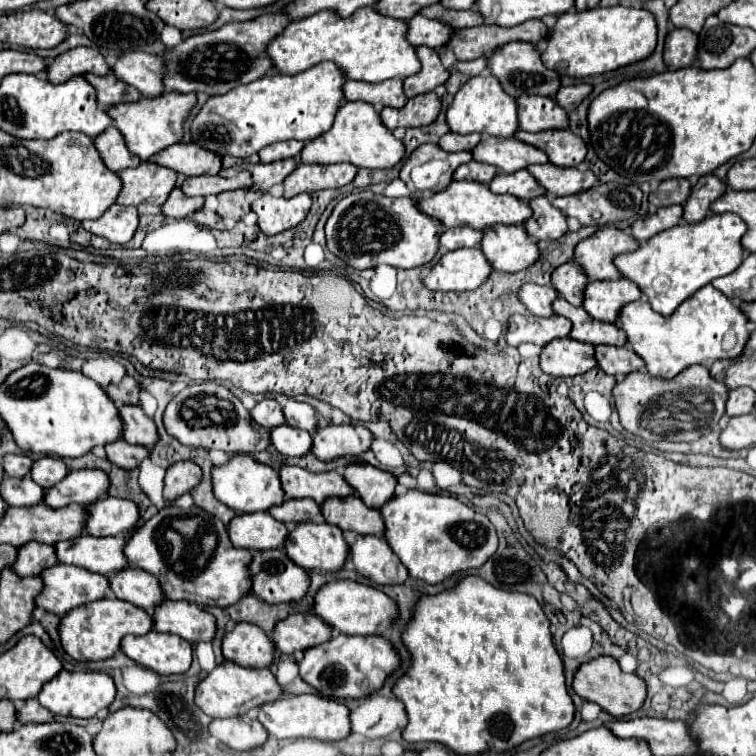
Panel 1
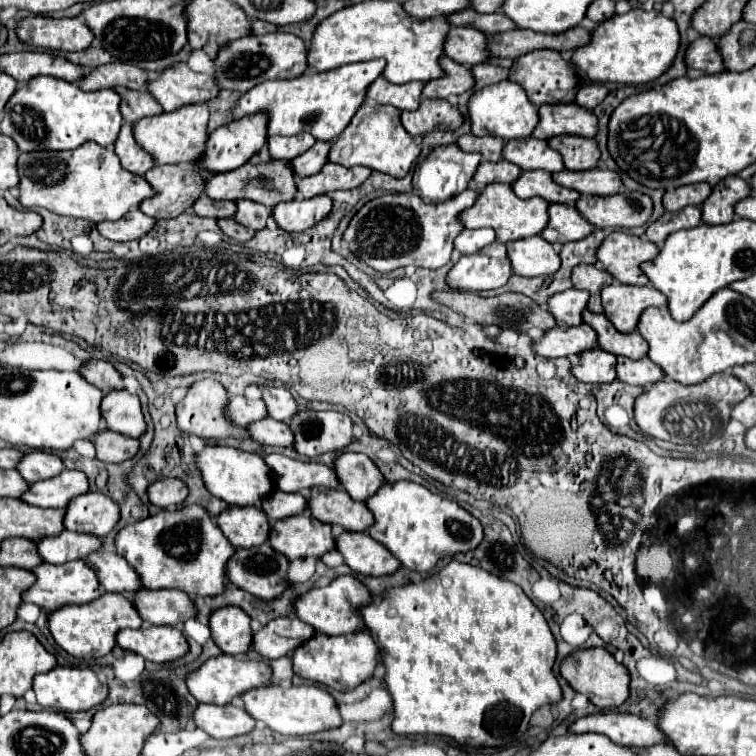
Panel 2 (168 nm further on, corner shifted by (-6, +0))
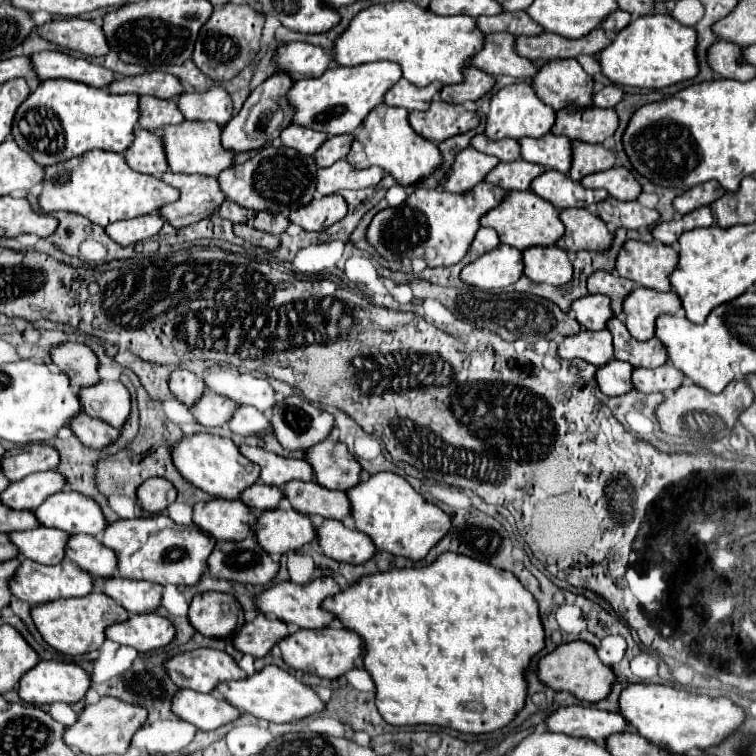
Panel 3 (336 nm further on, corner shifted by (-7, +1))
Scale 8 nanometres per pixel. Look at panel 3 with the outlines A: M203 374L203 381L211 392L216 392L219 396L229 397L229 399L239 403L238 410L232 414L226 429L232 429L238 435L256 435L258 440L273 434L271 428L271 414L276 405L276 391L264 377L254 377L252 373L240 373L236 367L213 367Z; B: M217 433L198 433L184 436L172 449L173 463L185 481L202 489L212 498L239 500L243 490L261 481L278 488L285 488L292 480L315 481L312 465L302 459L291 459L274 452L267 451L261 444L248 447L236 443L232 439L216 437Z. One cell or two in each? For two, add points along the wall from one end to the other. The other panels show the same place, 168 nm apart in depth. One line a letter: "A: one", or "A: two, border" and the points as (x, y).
A: two, border (239, 404), (252, 405), (269, 419)
B: two, border (239, 445), (239, 451), (258, 466), (260, 480)

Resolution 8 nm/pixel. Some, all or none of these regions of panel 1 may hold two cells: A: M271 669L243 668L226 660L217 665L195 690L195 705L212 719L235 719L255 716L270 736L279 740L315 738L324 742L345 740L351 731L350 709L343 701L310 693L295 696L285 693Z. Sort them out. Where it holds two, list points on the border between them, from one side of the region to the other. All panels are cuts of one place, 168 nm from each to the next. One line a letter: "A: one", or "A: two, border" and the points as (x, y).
A: two, border (285, 694), (277, 700), (259, 707), (255, 711), (255, 715)

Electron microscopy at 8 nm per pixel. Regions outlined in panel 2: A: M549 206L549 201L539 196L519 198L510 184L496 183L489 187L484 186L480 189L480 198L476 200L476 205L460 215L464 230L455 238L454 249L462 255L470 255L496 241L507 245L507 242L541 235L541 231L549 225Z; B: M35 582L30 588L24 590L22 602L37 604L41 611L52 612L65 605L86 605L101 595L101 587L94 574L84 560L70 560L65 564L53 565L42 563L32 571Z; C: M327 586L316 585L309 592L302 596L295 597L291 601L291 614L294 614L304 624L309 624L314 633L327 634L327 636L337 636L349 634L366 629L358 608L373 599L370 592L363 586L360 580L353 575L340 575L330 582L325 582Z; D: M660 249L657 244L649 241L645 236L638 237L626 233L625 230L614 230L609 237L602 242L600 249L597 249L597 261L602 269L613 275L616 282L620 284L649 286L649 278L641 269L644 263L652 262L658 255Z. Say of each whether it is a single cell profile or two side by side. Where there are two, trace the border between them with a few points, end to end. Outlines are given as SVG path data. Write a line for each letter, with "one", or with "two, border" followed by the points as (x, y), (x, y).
A: two, border (464, 229), (489, 227), (495, 234), (496, 240)
B: one
C: one
D: one

